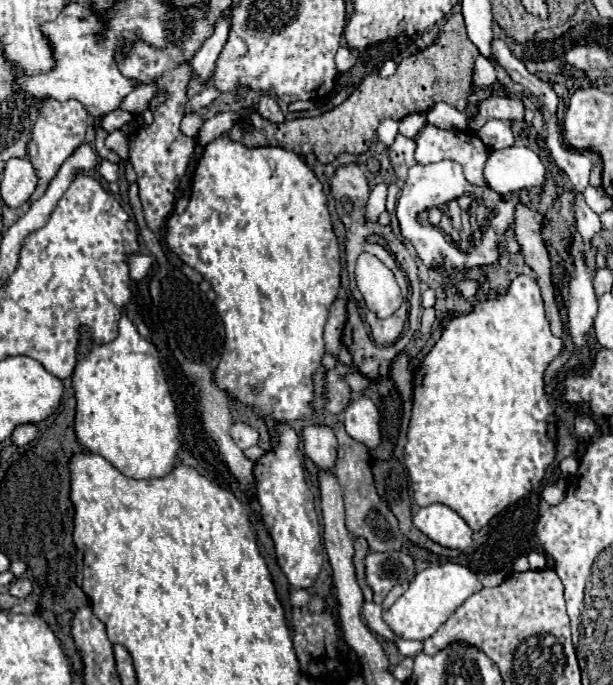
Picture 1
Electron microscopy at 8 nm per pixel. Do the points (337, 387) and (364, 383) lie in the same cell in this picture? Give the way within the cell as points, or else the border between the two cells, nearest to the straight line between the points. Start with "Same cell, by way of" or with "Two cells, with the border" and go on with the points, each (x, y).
Two cells, with the border (354, 395), (354, 392), (350, 389), (350, 386), (346, 381), (346, 377), (348, 375), (351, 375), (352, 373), (358, 372)

